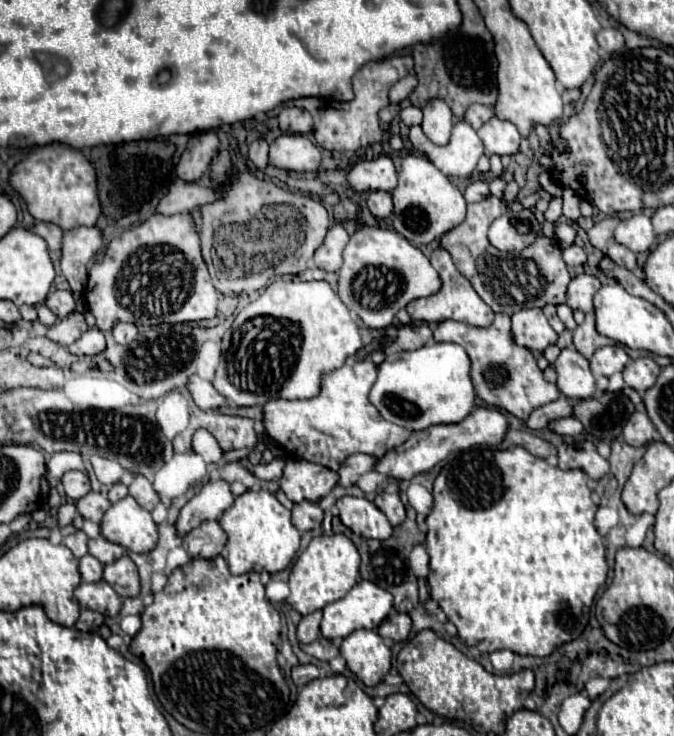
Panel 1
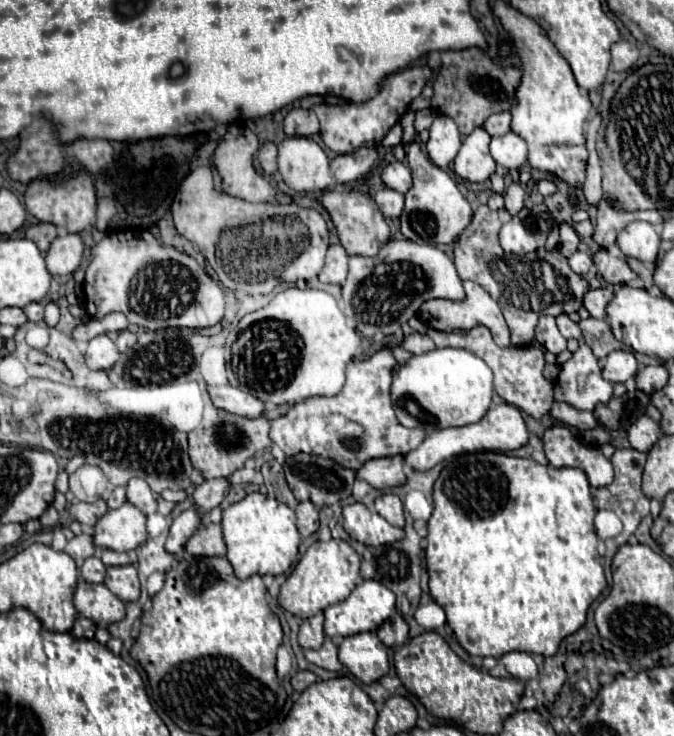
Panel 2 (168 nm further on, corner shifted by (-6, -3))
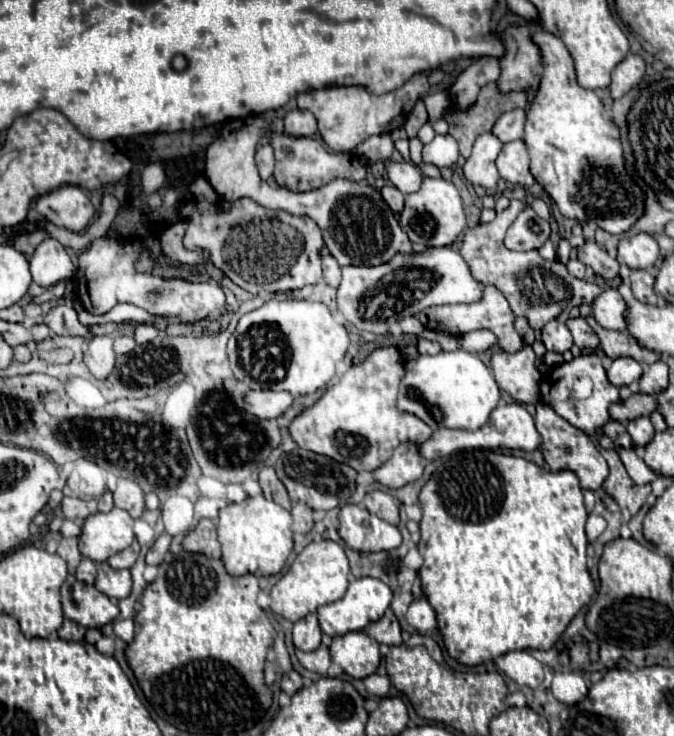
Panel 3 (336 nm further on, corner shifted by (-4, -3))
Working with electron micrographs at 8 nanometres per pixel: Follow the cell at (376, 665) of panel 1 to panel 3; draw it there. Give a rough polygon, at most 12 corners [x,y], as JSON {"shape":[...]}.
{"shape":[[363,631],[335,637],[333,663],[355,679],[381,663],[379,643]]}

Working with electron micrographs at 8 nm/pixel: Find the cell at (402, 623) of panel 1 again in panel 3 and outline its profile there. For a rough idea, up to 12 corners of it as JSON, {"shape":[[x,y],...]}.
{"shape":[[391,609],[365,633],[389,647],[401,645],[401,627]]}

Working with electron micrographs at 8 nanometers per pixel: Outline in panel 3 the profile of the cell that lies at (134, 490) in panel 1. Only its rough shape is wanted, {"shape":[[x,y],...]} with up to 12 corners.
{"shape":[[119,479],[113,491],[115,507],[141,517],[143,489],[129,479]]}

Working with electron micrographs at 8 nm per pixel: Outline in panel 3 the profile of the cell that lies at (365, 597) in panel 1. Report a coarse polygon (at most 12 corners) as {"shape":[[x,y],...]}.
{"shape":[[373,577],[317,609],[329,637],[363,631],[383,617],[393,593]]}

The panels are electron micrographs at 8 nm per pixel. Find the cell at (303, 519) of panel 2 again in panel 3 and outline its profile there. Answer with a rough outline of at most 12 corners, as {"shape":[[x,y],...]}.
{"shape":[[305,503],[291,509],[293,531],[309,533],[313,529],[313,509]]}

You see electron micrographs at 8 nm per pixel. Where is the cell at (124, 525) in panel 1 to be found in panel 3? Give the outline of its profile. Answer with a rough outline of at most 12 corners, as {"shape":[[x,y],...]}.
{"shape":[[125,509],[85,519],[79,551],[107,561],[135,541]]}

